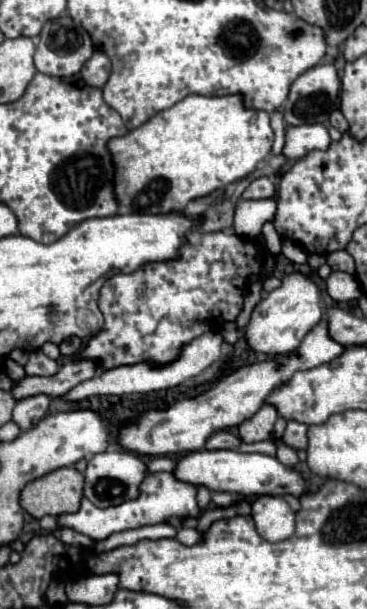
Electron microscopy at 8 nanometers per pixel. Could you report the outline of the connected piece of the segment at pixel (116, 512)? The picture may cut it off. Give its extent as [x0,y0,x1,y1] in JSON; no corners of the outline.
[58,472,198,540]

